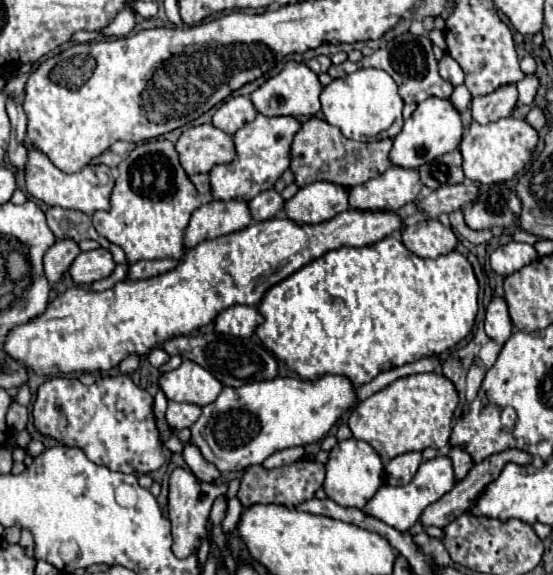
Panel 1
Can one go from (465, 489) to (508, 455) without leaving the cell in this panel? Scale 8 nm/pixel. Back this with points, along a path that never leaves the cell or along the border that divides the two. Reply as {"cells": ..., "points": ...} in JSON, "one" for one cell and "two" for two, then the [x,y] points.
{"cells":"one","points":[[486,469]]}

